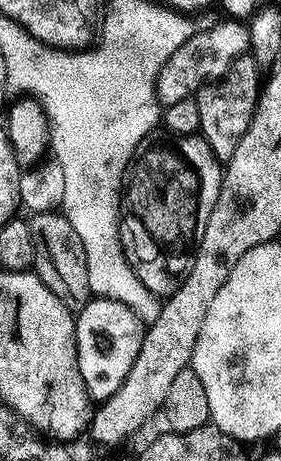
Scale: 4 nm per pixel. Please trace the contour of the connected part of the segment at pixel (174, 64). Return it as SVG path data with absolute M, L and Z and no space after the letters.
M240 21L225 22L202 32L201 35L193 34L187 43L178 48L174 57L170 57L156 82L158 98L164 107L174 105L174 101L195 96L205 85L222 80L239 59L249 54L252 41L247 26Z

